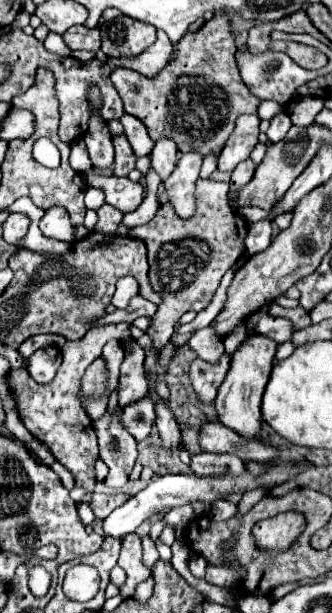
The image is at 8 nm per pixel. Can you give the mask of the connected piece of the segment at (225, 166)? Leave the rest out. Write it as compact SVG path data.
M257 114L239 116L235 130L231 132L227 144L221 150L217 168L221 172L231 172L239 162L247 160L257 144L257 136L259 136L259 116Z

